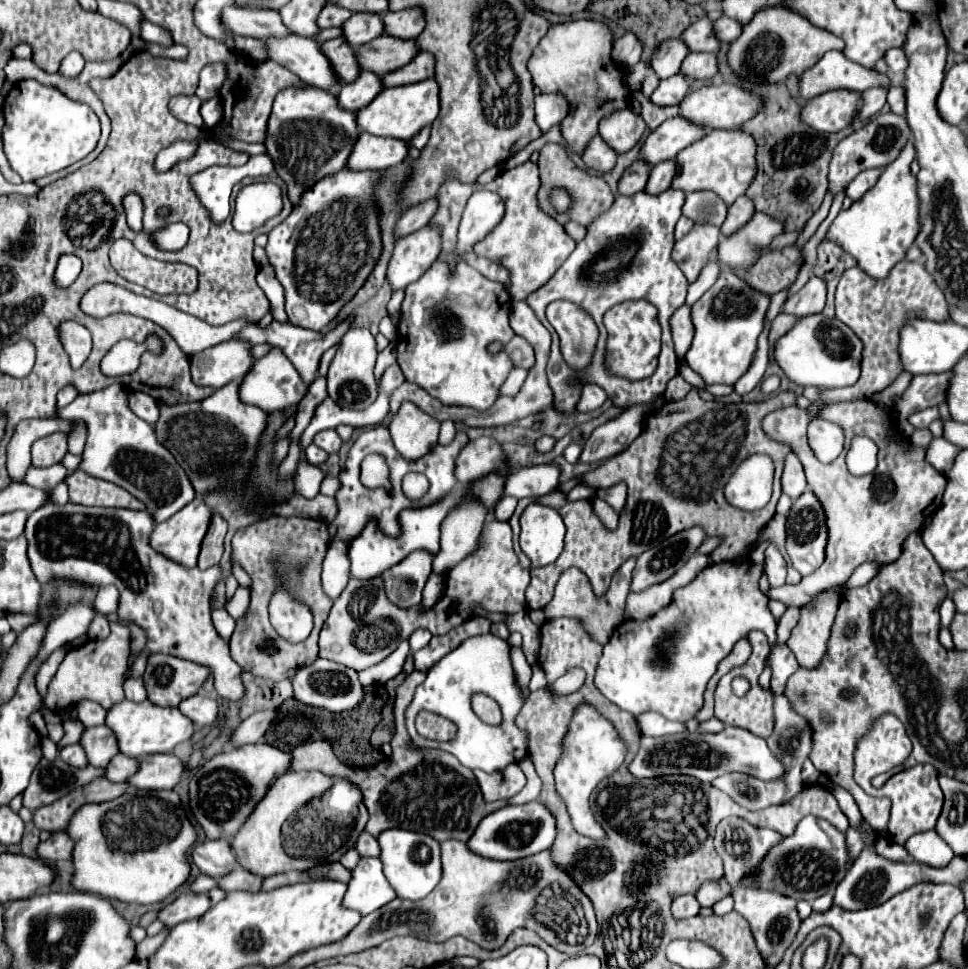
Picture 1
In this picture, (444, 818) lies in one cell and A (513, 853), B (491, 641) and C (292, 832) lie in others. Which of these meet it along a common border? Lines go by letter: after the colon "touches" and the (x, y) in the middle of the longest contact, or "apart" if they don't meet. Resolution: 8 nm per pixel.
A: touches (482, 819)
B: touches (408, 705)
C: touches (340, 778)

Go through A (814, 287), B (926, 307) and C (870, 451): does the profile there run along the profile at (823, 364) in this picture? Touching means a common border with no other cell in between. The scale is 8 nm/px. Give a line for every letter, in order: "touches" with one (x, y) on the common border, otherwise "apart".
A: touches (810, 314)
B: touches (861, 355)
C: apart

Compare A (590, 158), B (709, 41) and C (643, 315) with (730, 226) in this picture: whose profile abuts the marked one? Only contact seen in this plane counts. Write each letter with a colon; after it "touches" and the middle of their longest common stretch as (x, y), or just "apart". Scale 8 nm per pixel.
A: apart
B: apart
C: apart

